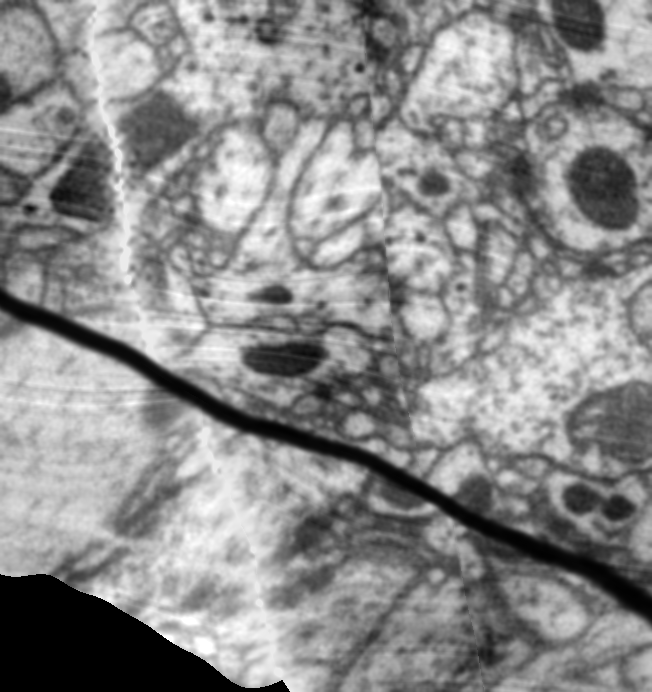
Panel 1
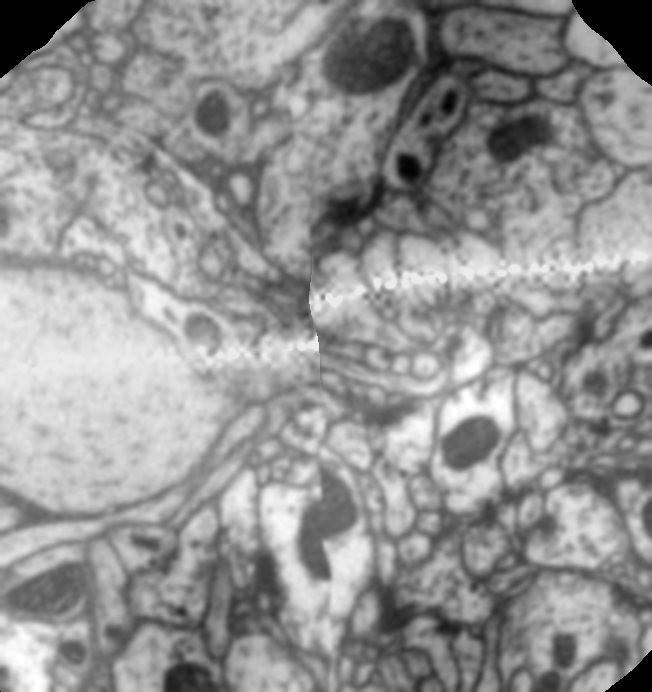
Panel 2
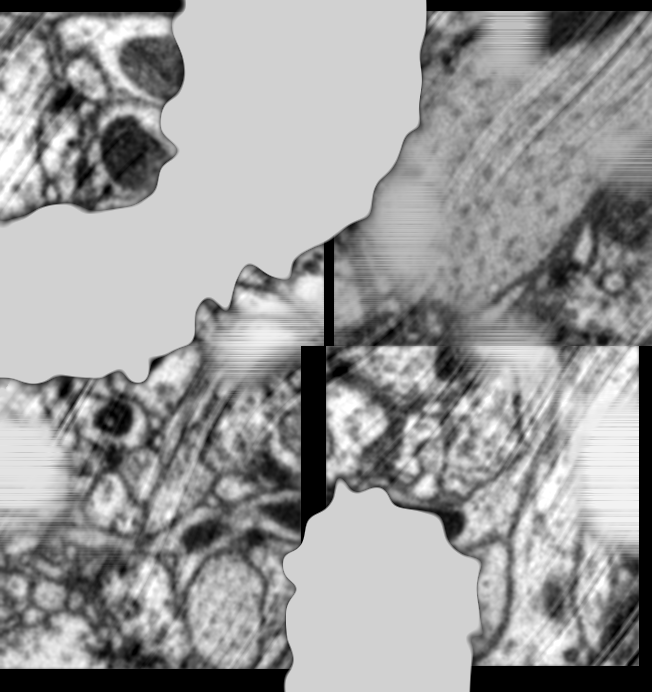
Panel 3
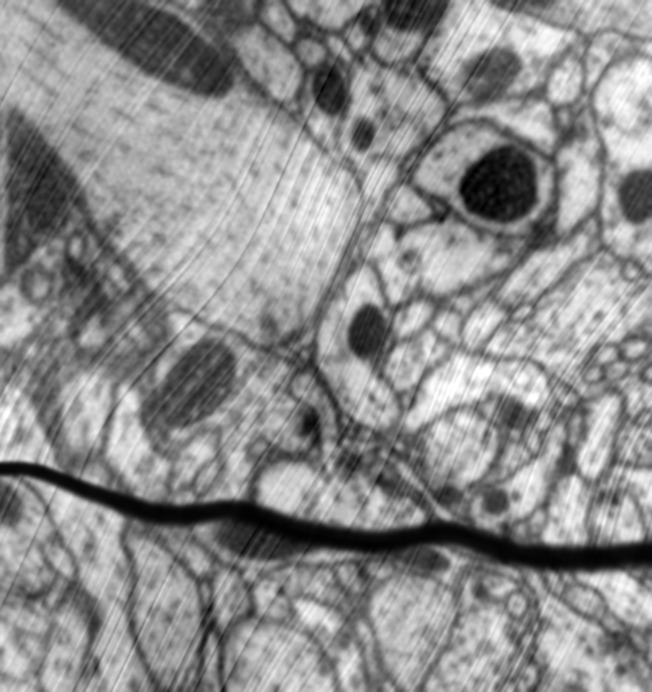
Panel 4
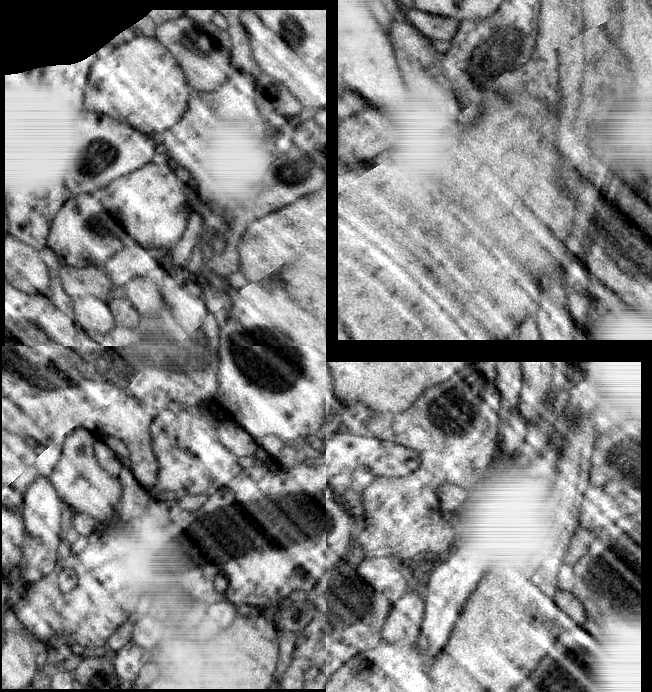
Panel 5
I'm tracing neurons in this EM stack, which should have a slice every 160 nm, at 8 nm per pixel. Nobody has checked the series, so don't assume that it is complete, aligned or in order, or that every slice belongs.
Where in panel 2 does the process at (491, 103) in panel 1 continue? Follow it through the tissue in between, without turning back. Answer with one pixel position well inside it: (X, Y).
(590, 536)

